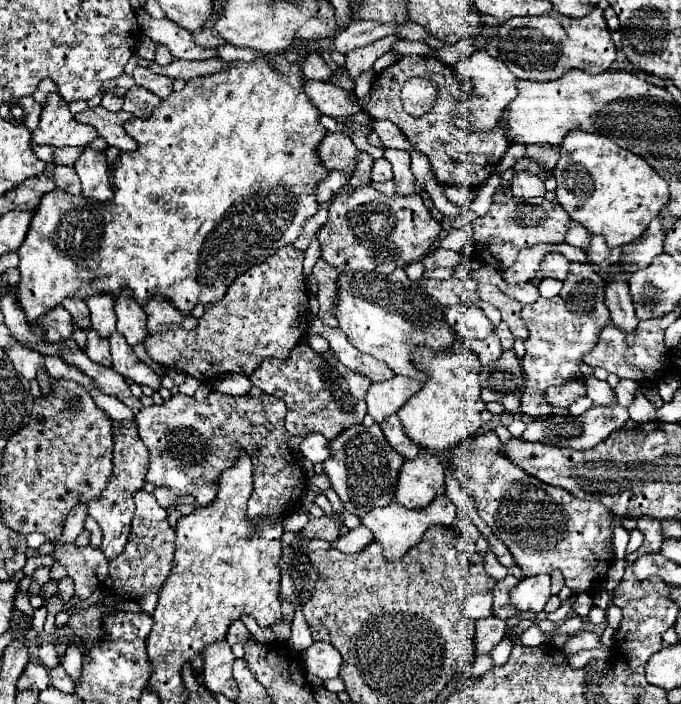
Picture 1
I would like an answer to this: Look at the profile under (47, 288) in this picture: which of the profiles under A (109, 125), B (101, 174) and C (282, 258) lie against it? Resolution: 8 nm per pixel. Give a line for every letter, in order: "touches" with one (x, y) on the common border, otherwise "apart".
A: touches (130, 137)
B: touches (111, 187)
C: touches (246, 271)

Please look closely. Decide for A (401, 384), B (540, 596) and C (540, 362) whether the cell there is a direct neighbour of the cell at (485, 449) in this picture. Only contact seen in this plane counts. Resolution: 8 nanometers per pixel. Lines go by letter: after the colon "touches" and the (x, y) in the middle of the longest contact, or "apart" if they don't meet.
A: apart
B: touches (538, 574)
C: apart

